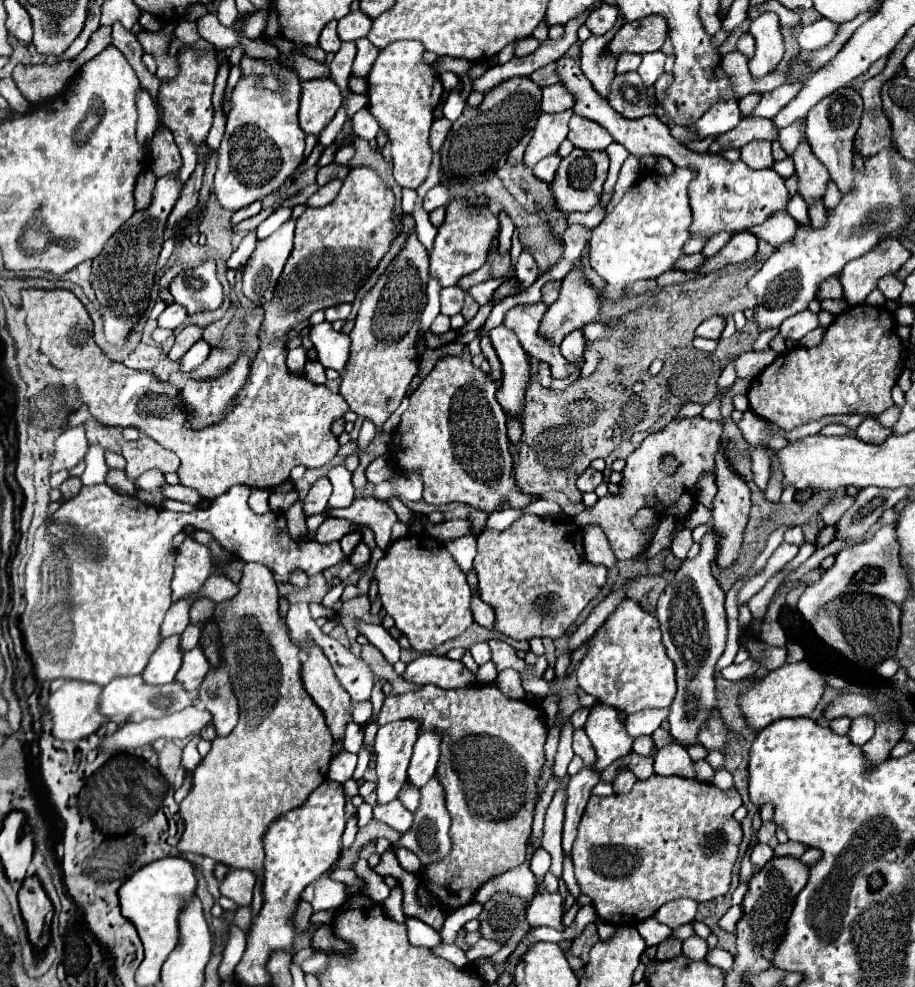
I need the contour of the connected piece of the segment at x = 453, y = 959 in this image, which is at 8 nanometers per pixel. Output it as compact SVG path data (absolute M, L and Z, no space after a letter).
M444 945L444 947L436 947L436 949L432 949L438 957L442 957L442 959L446 959L446 961L450 961L450 963L454 963L456 967L466 967L466 965L470 965L470 959L466 957L466 951L462 951L460 947L456 947L456 945Z

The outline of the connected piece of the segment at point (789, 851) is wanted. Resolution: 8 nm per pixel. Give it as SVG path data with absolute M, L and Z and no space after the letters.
M786 841L782 845L778 845L774 849L774 855L792 855L792 857L802 857L802 853L806 851L808 847L804 843L796 843L796 841Z

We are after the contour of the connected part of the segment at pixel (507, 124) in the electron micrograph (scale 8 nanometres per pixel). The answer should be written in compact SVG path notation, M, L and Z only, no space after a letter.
M514 77L498 87L490 89L484 95L484 101L478 107L464 107L464 113L452 123L450 135L442 145L442 171L448 179L454 179L462 185L476 185L490 177L496 171L496 165L508 151L520 141L526 133L528 123L538 119L542 89L534 85L528 77Z

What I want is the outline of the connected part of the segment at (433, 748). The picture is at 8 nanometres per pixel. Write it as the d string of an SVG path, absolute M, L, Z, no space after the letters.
M436 729L422 731L414 745L414 753L408 767L408 781L416 787L422 787L436 771L440 761L440 733Z

